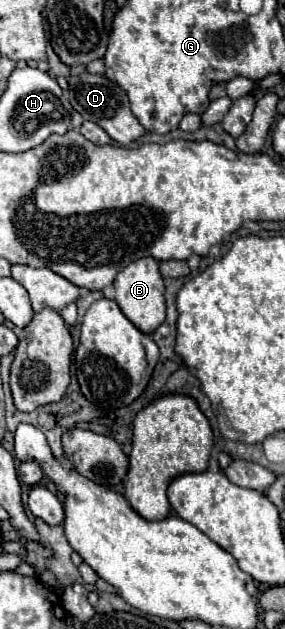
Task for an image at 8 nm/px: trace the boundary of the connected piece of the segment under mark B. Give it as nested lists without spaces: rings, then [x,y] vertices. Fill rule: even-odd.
[[[139,258],[135,262],[131,262],[127,268],[123,268],[115,282],[115,302],[119,304],[121,312],[143,332],[143,334],[151,334],[157,326],[163,324],[165,320],[165,286],[163,286],[163,278],[159,274],[159,264],[155,258]]]

